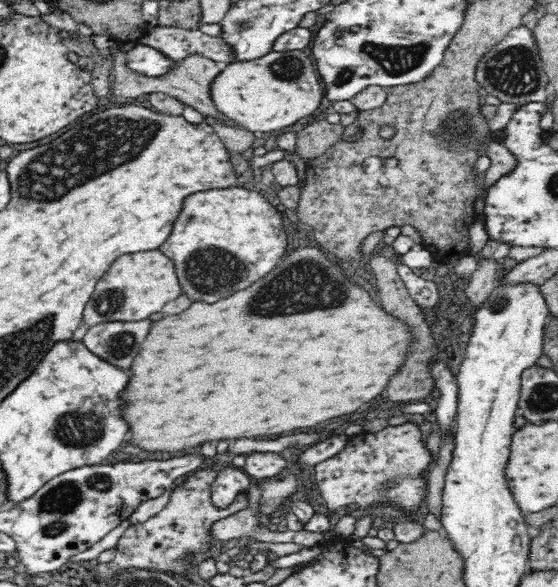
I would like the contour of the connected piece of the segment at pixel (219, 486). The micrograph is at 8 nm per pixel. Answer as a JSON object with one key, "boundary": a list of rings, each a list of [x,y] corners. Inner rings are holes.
{"boundary":[[[226,467],[219,472],[218,478],[211,487],[211,503],[218,510],[226,510],[239,492],[249,490],[253,478],[240,468]]]}

